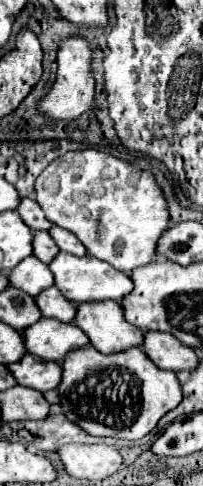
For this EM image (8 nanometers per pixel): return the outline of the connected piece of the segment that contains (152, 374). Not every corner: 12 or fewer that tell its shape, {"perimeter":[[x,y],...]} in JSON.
{"perimeter":[[142,348],[62,362],[64,414],[92,436],[138,440],[182,402]]}

